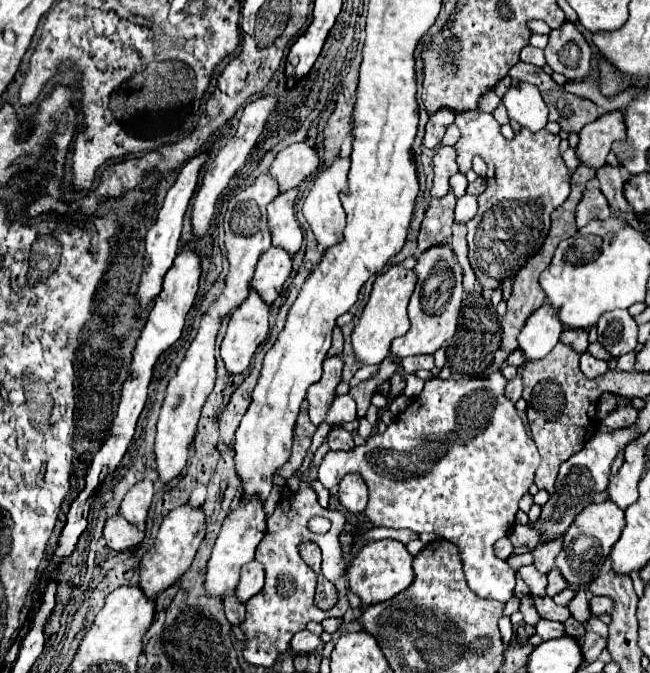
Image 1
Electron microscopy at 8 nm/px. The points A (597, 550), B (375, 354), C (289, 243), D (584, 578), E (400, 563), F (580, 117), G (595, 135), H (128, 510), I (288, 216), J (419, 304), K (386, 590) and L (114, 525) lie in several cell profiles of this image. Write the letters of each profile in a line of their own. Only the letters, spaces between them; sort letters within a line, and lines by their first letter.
A D
B
C I
E K
F
G
H
J
L

